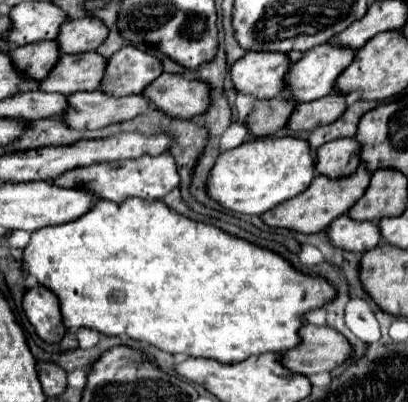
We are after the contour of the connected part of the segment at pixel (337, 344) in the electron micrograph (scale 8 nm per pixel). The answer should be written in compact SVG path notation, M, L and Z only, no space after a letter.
M305 325L299 335L301 343L283 357L283 365L295 373L333 371L353 357L351 343L329 325Z

